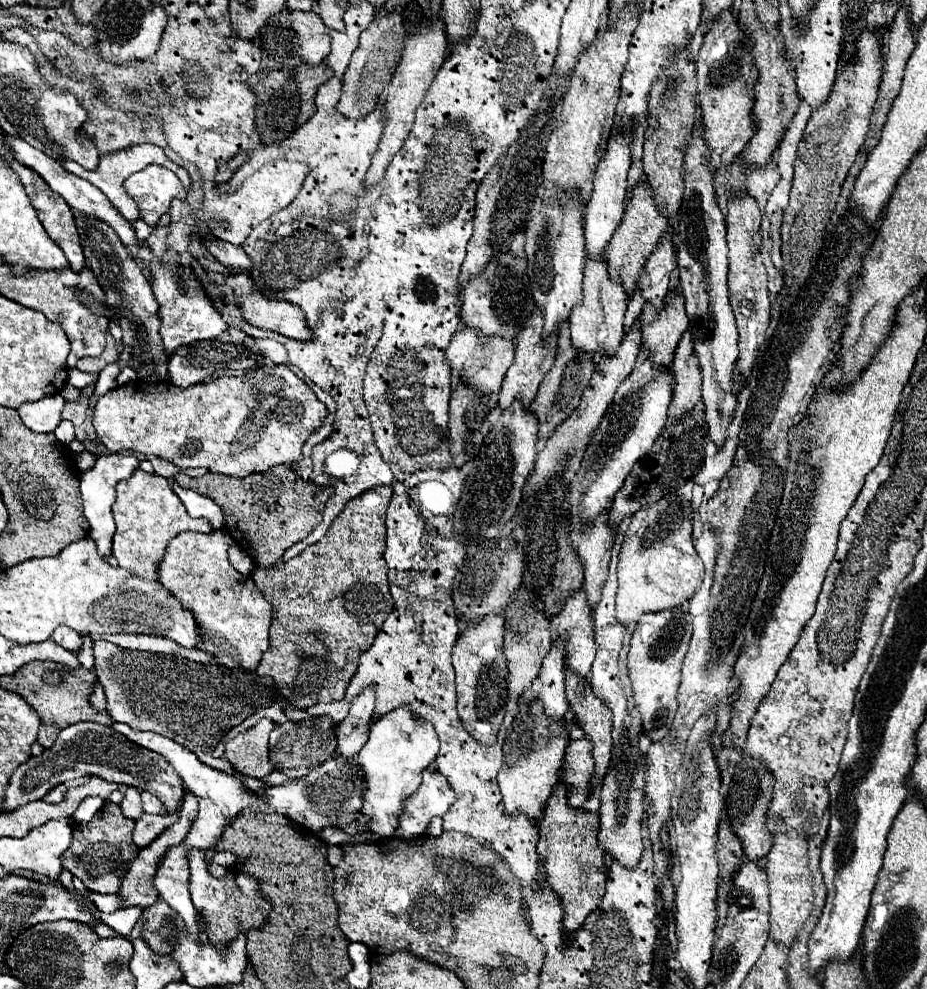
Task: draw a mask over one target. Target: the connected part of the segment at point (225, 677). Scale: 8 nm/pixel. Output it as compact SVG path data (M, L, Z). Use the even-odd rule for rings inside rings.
M104 639L94 641L94 659L96 659L94 669L106 695L106 709L114 721L126 723L136 731L154 731L158 735L164 735L180 743L182 747L196 753L202 763L234 775L254 792L264 791L270 786L260 779L240 775L225 758L212 757L212 751L232 727L240 725L246 717L250 717L262 707L270 707L276 701L276 689L272 677L260 677L258 673L244 669L228 669L218 663L194 663L182 657L154 655L146 651L128 651Z

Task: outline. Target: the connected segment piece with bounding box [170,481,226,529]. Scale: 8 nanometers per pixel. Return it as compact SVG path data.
M170 481L170 485L172 485L172 491L182 499L182 503L186 505L186 509L192 517L206 517L216 529L224 527L226 517L224 517L222 509L218 509L218 505L210 497L206 497L198 491L192 491L192 489L184 489L176 481Z

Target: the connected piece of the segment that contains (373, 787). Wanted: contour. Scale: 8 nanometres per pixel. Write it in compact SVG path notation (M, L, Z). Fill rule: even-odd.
M408 705L404 709L394 709L372 723L370 739L356 755L362 763L364 779L368 785L362 815L370 817L370 831L378 837L392 837L398 829L398 813L402 813L402 803L420 785L422 769L430 767L438 755L438 735L432 723L416 717Z

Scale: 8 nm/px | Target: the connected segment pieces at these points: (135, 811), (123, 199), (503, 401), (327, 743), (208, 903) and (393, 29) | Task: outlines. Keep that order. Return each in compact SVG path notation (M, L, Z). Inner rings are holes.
M126 787L126 791L124 791L124 801L120 803L120 809L122 809L124 817L138 821L138 819L144 815L142 801L140 801L140 789L136 789L136 787Z
M138 143L138 145L126 147L126 149L118 149L118 151L114 151L114 153L100 155L100 163L98 163L98 169L96 169L94 173L84 171L84 168L74 161L68 161L67 159L57 159L57 161L67 171L76 174L79 177L84 177L84 179L86 179L86 181L90 181L92 185L100 187L100 189L102 189L102 193L106 193L106 197L112 201L112 205L114 205L114 207L116 207L116 209L118 209L118 211L120 211L128 221L136 221L136 219L140 217L140 211L138 211L136 201L134 201L134 199L124 191L124 181L126 181L132 173L142 171L146 165L150 165L150 163L160 163L162 167L168 167L168 169L172 169L172 171L178 175L178 179L182 181L182 185L186 187L186 191L190 191L190 187L192 187L192 179L190 179L188 171L186 171L184 167L176 165L174 161L170 161L170 159L164 155L164 151L162 151L158 145L152 145L152 143Z
M538 307L530 319L526 321L524 329L520 331L518 335L518 343L516 343L516 357L514 357L514 363L510 365L504 381L502 381L502 393L500 393L500 409L506 409L510 407L510 403L514 399L520 399L522 403L526 403L530 407L530 403L534 401L536 397L536 391L538 391L538 385L540 381L544 379L544 375L548 373L548 369L552 367L554 363L554 357L552 357L552 349L554 349L554 355L556 355L556 341L548 341L542 337L542 331L544 331L544 317L542 317L542 309Z
M308 717L306 721L288 721L284 725L276 725L270 733L270 763L276 771L284 771L290 779L300 779L308 775L314 767L322 765L336 751L336 725L330 717Z
M190 851L190 893L192 893L192 901L194 907L198 909L198 913L202 915L204 923L206 923L206 933L210 937L210 943L214 943L214 947L222 953L232 939L238 933L246 933L250 929L262 929L260 921L266 917L262 915L262 911L258 911L262 905L264 913L270 915L272 911L272 903L270 899L262 893L262 889L258 889L260 883L246 875L246 873L239 872L233 874L227 871L227 875L222 879L212 877L206 871L206 863L202 861L202 853L198 851Z
M378 11L374 15L374 21L368 25L368 29L360 35L360 45L352 55L352 61L348 65L346 77L344 77L344 87L342 87L342 97L338 103L338 111L346 117L362 117L376 105L376 101L384 95L390 77L400 61L402 49L404 49L404 39L406 39L406 29L402 23L402 17L396 11Z

